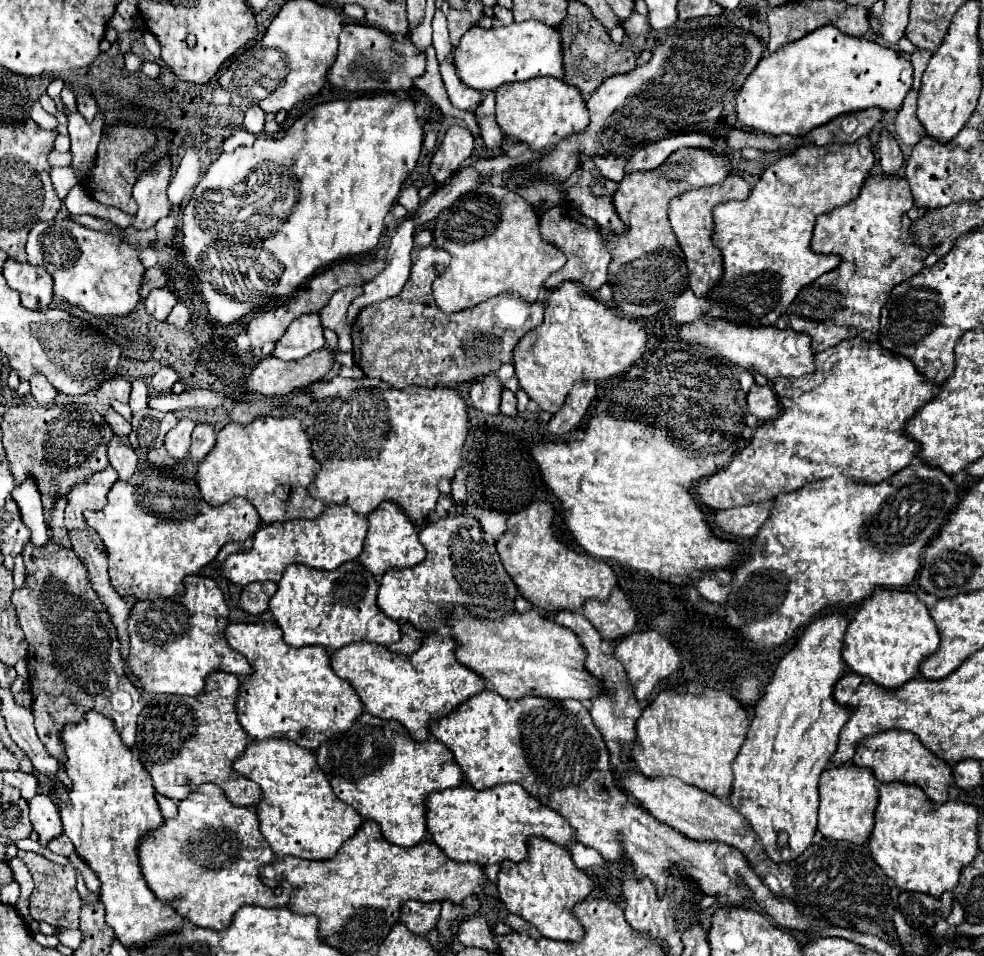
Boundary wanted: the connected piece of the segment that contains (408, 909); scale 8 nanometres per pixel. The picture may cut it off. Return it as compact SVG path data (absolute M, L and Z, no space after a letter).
M410 900L400 910L402 924L406 924L408 930L414 934L430 932L436 926L438 918L440 918L440 902L422 904L422 902Z

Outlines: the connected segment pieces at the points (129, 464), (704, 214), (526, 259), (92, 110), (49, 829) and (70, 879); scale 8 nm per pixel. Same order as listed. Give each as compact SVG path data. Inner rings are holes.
M116 436L108 444L108 460L116 468L120 480L130 480L132 474L136 472L138 458L136 458L134 450L124 440L120 440Z
M728 176L720 184L690 190L690 192L684 192L684 194L676 196L674 200L670 200L668 220L676 234L680 248L684 252L684 260L688 266L688 284L698 298L704 298L708 294L708 290L714 288L722 278L722 254L712 242L712 234L714 234L712 208L716 204L722 204L728 200L746 200L748 194L750 194L750 186L740 176Z
M488 182L440 212L432 224L432 236L432 244L452 256L450 266L432 284L436 306L444 314L472 308L502 292L516 292L534 302L546 278L566 264L566 256L542 240L534 206L508 188Z
M76 96L76 110L90 122L96 116L96 102L92 96Z
M36 794L30 802L30 822L40 836L40 844L48 844L54 836L62 834L62 822L58 816L58 808L46 794Z
M18 852L18 858L22 862L26 862L32 878L34 878L34 892L30 896L30 914L36 922L46 922L50 926L54 926L56 930L62 928L78 928L78 914L82 908L82 900L80 894L76 890L76 872L72 866L60 866L54 864L50 860L46 860L44 856L38 856L34 852Z

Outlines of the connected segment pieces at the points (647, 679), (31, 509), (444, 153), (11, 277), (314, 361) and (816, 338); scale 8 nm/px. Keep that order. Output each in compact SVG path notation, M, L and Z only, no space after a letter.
M656 630L634 632L626 638L622 638L614 648L614 658L622 662L638 702L646 702L650 698L654 686L660 680L664 680L666 676L670 676L674 670L678 670L678 666L680 666L680 650Z
M28 476L20 486L12 490L12 498L20 506L24 524L32 530L32 544L44 544L50 540L48 528L44 522L44 512L41 502L41 495L36 488L36 482L32 476Z
M452 126L446 132L442 144L438 146L434 158L430 160L430 174L434 182L438 186L446 184L448 178L452 178L452 174L462 166L462 162L472 156L472 150L474 150L474 136L470 134L470 130Z
M8 258L2 266L2 276L6 284L20 294L24 308L44 310L52 302L52 276L46 270Z
M326 346L308 354L302 360L282 362L274 356L264 358L254 370L248 380L248 390L258 394L290 394L302 386L322 380L334 366L334 348Z
M870 176L866 178L862 192L850 204L834 208L828 214L816 218L812 236L812 250L817 253L835 254L841 258L840 264L826 276L820 276L814 284L808 284L790 306L790 326L796 332L808 332L812 336L814 352L822 352L830 346L840 344L846 338L866 338L868 342L878 340L880 310L886 304L890 290L902 280L912 278L924 268L924 258L928 252L910 244L910 224L904 226L904 214L914 206L910 186L900 176Z

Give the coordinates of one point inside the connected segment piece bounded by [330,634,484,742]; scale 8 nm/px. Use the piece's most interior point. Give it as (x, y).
(427, 686)

